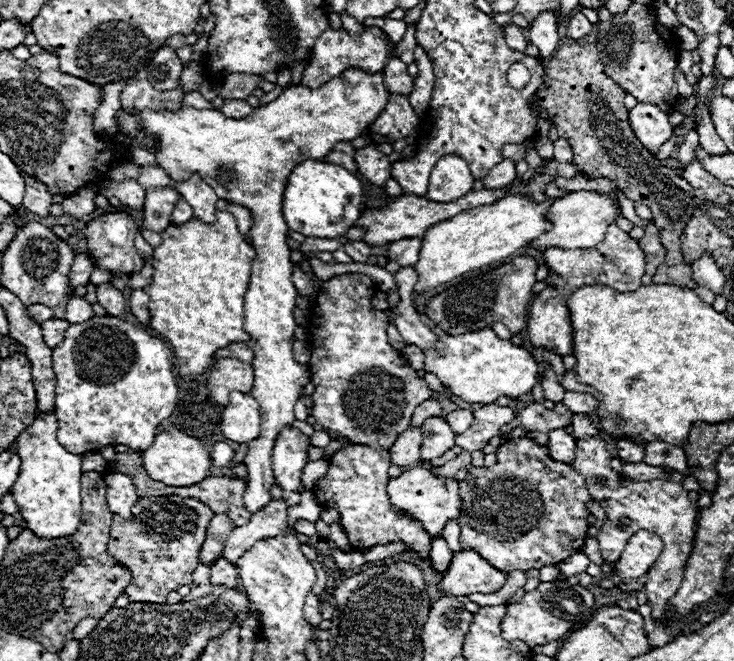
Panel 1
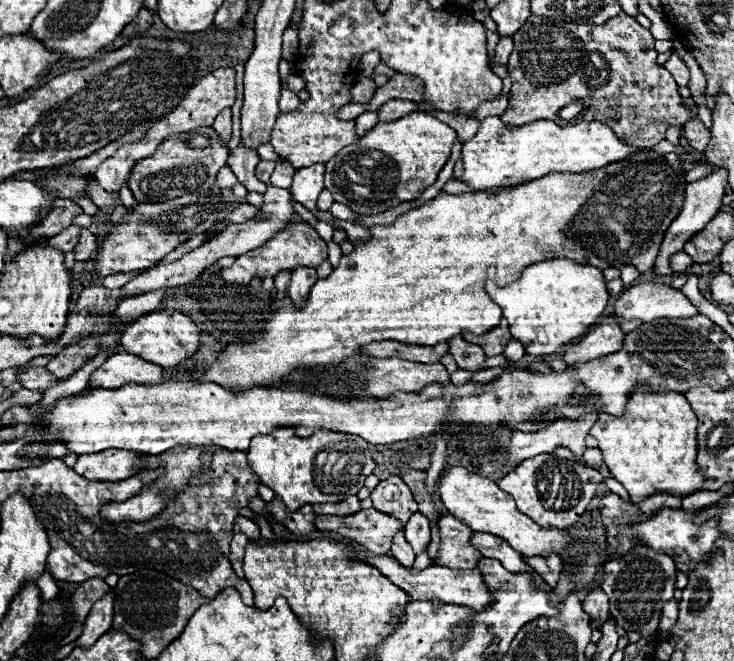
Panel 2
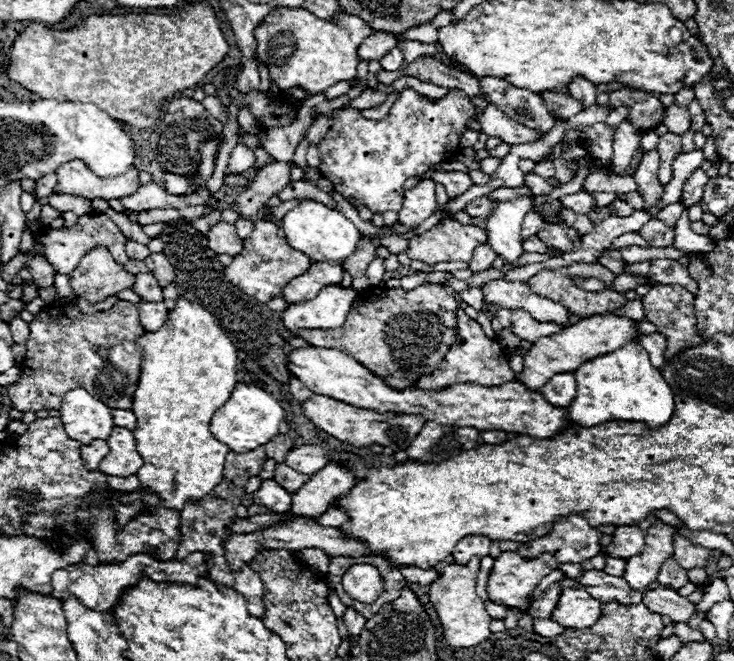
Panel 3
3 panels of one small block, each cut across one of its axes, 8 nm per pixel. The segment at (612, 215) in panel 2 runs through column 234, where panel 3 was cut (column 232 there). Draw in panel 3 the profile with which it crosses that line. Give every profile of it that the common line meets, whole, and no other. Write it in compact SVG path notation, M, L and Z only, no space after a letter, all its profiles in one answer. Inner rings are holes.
M178 298L176 308L168 312L166 326L156 332L144 332L138 338L138 346L142 348L142 374L132 412L138 422L134 436L138 438L138 452L144 464L136 476L142 488L156 492L164 500L166 508L182 510L186 500L198 500L210 494L222 480L224 458L230 450L222 442L216 442L208 428L214 412L224 406L236 386L236 348L212 314L186 298Z

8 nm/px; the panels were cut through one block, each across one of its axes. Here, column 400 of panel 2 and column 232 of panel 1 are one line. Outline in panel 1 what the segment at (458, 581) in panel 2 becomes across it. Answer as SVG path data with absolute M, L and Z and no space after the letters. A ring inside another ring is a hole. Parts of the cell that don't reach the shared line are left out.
M224 558L214 560L214 564L210 566L210 582L212 584L222 584L228 588L238 588L240 586L240 576L234 564L226 562Z

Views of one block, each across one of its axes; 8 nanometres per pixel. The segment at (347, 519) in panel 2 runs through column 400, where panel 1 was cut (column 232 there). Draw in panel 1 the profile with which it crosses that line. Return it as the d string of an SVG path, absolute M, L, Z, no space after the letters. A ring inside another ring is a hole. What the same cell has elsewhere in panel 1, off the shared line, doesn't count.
M216 514L210 522L208 522L208 530L206 530L206 540L200 548L200 556L198 556L198 562L202 564L210 564L218 558L218 554L222 552L224 548L224 542L228 538L228 534L234 530L234 524L222 516L222 514Z

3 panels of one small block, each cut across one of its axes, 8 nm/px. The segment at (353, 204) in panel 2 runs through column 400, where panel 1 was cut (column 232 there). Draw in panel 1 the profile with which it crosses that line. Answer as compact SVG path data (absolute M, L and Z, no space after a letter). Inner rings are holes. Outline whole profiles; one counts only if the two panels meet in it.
M346 70L342 76L332 78L330 82L326 82L324 86L320 86L320 88L316 88L316 90L310 90L310 88L306 88L306 86L286 88L276 100L272 100L272 102L266 104L266 106L256 108L250 116L240 118L240 120L228 118L228 116L224 116L220 110L214 110L214 108L210 108L210 110L196 110L196 108L190 108L190 106L184 106L184 108L180 108L180 110L140 110L140 112L136 112L136 114L132 114L132 116L126 114L124 110L118 110L118 114L116 114L116 126L118 126L118 130L120 130L124 136L138 138L140 126L142 126L142 130L144 130L144 146L142 146L142 148L148 150L148 152L152 152L152 154L156 156L156 164L158 164L158 166L160 166L174 182L186 182L194 172L200 172L200 178L206 180L206 182L214 188L214 192L218 194L218 198L228 200L230 204L242 204L242 206L250 208L252 214L254 214L254 226L252 226L252 230L250 230L250 236L252 236L252 246L254 246L254 250L256 250L256 258L254 258L254 262L252 262L252 276L250 276L248 292L246 292L246 298L244 298L244 330L250 334L248 346L250 346L250 350L254 352L254 360L252 360L252 368L254 368L254 386L252 386L250 394L258 400L258 406L260 406L262 434L260 434L254 442L248 442L248 450L246 450L246 458L244 458L244 464L246 464L246 468L248 468L248 474L246 474L246 490L244 490L242 502L244 502L244 508L246 508L250 514L256 514L258 510L262 510L262 508L272 500L272 494L270 494L270 488L272 488L272 484L274 484L274 476L272 476L272 452L274 452L276 436L280 434L280 430L282 430L284 426L290 426L290 424L296 420L296 418L294 418L294 404L298 402L302 388L310 382L310 368L298 364L298 362L294 360L294 354L292 354L294 328L296 328L292 310L294 310L294 306L296 306L294 300L296 300L296 294L298 294L298 292L296 292L296 288L294 288L294 284L292 284L290 248L286 246L286 232L288 232L288 226L286 226L286 220L284 220L284 216L282 216L282 194L284 194L284 188L286 188L286 180L288 180L288 174L292 172L292 166L294 166L294 164L300 164L300 162L304 162L304 160L322 160L322 158L332 150L332 146L334 146L336 142L340 142L340 140L348 142L348 140L352 140L352 138L358 138L362 130L368 130L368 128L372 126L374 118L378 118L378 114L386 108L386 104L388 104L388 90L386 90L386 86L384 86L384 76L382 76L382 74L368 76L368 74L360 72L360 70Z

